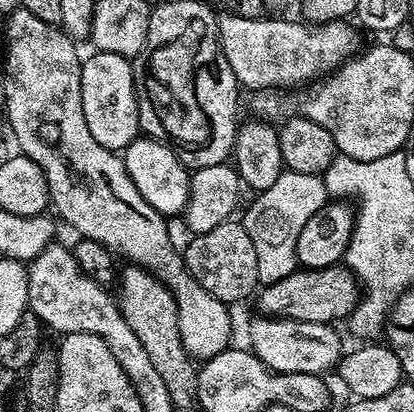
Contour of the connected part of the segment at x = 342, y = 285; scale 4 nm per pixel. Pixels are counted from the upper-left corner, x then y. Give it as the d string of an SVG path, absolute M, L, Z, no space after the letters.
M343 265L324 267L321 271L298 269L288 278L265 286L259 292L259 295L261 294L259 314L264 317L332 325L337 322L335 319L347 320L356 310L358 302L356 287L358 288L356 276Z

